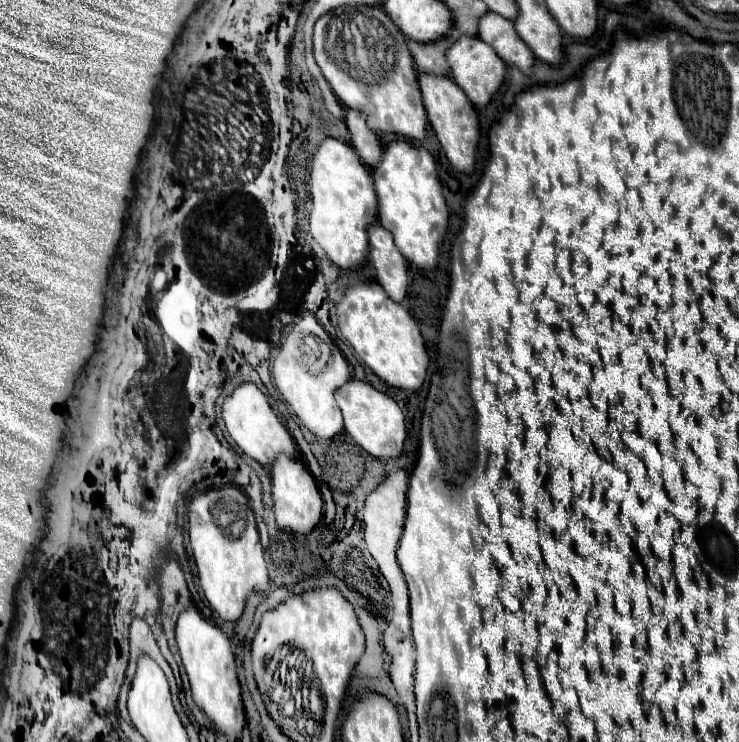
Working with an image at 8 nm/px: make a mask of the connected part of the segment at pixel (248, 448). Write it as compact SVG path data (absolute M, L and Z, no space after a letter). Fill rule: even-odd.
M243 382L231 394L227 394L227 398L223 400L223 406L221 406L221 416L223 416L225 428L227 428L229 436L235 440L235 444L245 454L255 458L257 462L269 466L269 464L273 464L277 454L287 454L287 456L295 454L295 442L293 442L289 430L283 426L283 422L277 418L277 414L269 406L265 394L253 382Z

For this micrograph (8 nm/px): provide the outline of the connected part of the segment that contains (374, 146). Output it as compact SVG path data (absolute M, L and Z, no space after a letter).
M347 110L345 124L351 134L351 144L353 144L355 152L359 154L359 158L363 160L363 164L371 166L371 168L377 166L377 162L383 154L381 142L379 142L379 136L367 128L363 114L359 114L355 110Z

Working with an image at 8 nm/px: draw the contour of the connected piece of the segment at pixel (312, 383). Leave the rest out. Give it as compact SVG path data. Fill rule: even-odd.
M301 316L297 322L285 328L273 360L273 378L297 418L317 438L333 438L343 430L343 416L333 392L351 378L351 370L341 350L335 346L315 316Z

